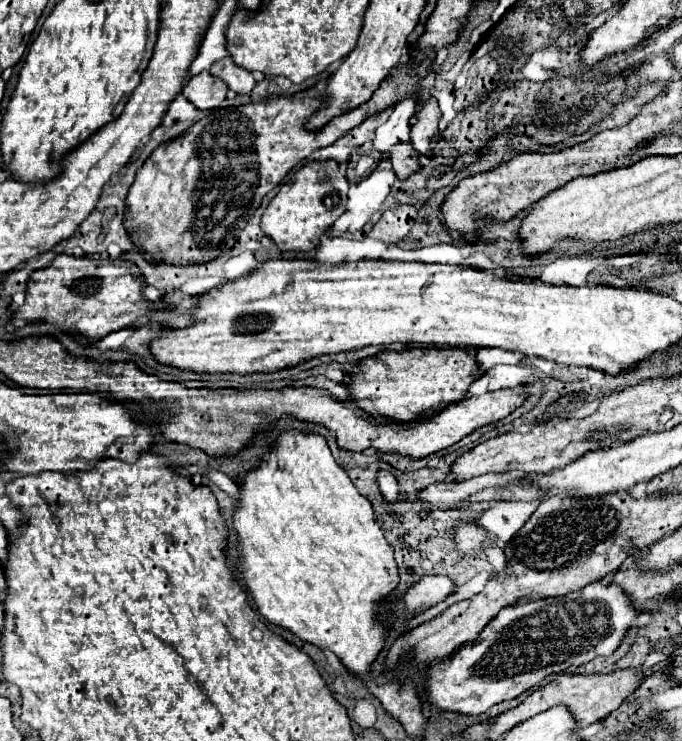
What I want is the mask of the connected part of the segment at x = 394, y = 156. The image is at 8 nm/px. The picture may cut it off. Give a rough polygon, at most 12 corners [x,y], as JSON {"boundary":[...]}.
{"boundary":[[411,143],[391,149],[393,171],[399,179],[417,173],[419,153]]}

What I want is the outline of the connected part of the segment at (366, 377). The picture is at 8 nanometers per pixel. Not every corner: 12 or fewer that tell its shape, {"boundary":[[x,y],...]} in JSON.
{"boundary":[[381,351],[359,363],[351,399],[415,421],[463,401],[475,353]]}

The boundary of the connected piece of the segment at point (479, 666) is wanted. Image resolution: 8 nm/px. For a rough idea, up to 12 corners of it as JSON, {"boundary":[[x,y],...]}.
{"boundary":[[601,579],[501,609],[431,667],[427,697],[481,715],[613,655],[639,613]]}

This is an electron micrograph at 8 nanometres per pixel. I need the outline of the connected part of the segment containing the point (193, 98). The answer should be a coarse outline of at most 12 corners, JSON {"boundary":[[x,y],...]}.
{"boundary":[[209,71],[193,77],[183,95],[201,111],[225,101],[227,85]]}

